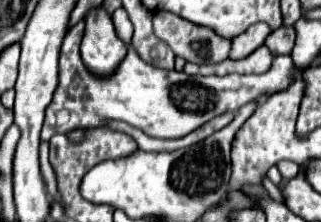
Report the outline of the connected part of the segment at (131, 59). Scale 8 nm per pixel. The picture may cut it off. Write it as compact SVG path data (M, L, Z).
M84 20L79 21L68 31L62 43L60 83L52 103L46 109L46 119L40 135L42 141L50 141L50 137L56 133L68 133L84 127L102 127L106 119L126 121L128 125L142 129L150 137L180 139L196 131L216 115L236 111L248 101L264 99L294 83L296 65L290 55L276 57L272 69L262 75L230 73L224 77L190 77L184 71L162 71L160 67L150 67L150 63L138 59L132 47L128 47L126 59L110 79L96 79L80 59L84 28Z

